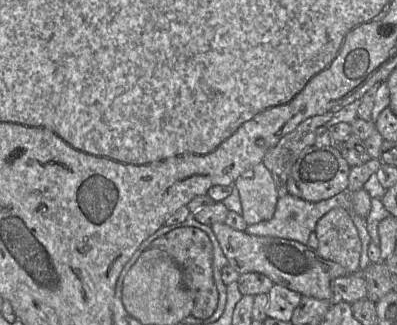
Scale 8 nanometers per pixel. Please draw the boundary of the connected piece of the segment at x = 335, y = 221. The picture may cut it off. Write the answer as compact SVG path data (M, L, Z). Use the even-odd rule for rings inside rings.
M335 207L322 216L315 229L319 255L344 267L349 274L360 271L362 242L349 212Z

